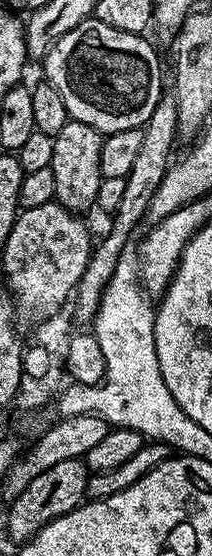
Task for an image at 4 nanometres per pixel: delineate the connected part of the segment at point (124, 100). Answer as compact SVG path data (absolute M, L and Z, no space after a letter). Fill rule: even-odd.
M90 19L67 31L67 35L49 48L48 55L43 58L43 77L59 91L72 120L87 123L87 127L95 127L102 135L145 126L147 119L151 119L151 111L155 111L163 96L161 61L145 39L140 33L115 31L115 27L107 27L107 23Z

